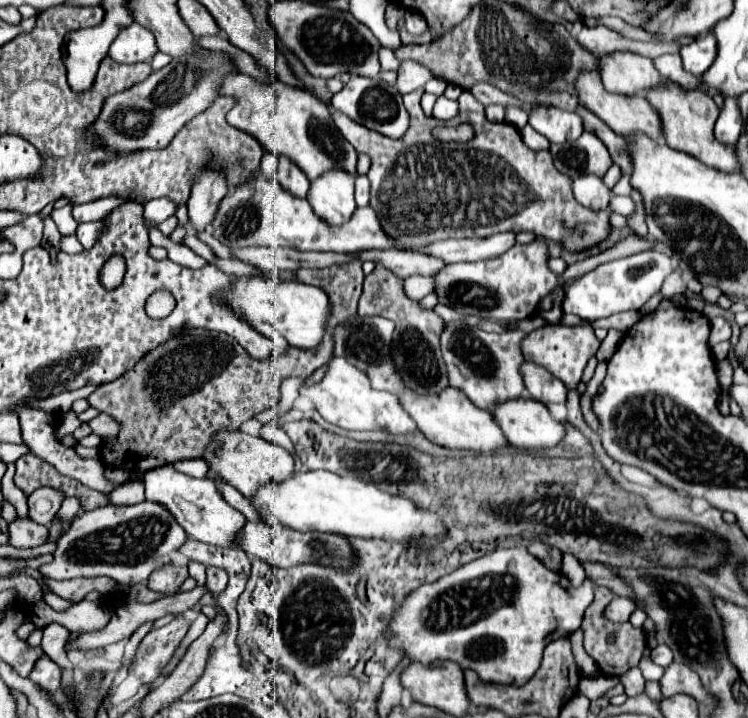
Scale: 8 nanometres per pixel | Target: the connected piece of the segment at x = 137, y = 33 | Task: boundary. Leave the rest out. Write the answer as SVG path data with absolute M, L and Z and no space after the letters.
M133 23L117 35L109 49L109 57L113 57L117 63L141 63L151 61L157 53L155 37L149 29L141 27L139 23Z

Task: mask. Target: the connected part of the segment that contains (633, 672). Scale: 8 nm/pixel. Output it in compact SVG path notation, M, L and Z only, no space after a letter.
M633 667L633 669L629 669L629 671L621 677L621 683L623 683L623 687L625 687L625 693L627 693L629 697L635 697L635 695L643 693L645 679L643 679L639 667Z

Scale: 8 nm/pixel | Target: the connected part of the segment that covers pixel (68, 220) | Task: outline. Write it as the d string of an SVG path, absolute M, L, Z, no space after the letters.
M71 203L61 207L61 209L55 209L51 219L57 223L57 227L63 235L75 235L77 233L77 221L71 215Z

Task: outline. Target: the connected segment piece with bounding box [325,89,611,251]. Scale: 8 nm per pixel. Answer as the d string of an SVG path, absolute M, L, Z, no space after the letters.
M417 89L417 91L413 91L413 93L403 95L403 103L405 103L407 111L411 113L411 125L409 125L407 133L405 133L403 137L399 137L399 139L389 139L389 137L385 137L385 135L381 135L381 133L377 133L377 131L371 131L371 129L367 129L367 127L363 127L363 125L351 121L349 117L345 117L341 111L333 109L331 103L325 103L325 105L329 105L329 113L333 113L333 123L337 123L337 129L341 129L341 135L343 135L359 153L367 153L367 155L371 157L371 169L367 171L367 177L369 177L369 181L371 181L371 201L369 201L369 205L371 205L371 209L377 213L377 219L381 221L381 229L385 229L385 233L389 233L389 237L393 237L397 249L415 251L415 249L425 247L425 245L429 245L429 243L433 243L433 241L439 241L439 239L489 237L489 235L495 235L495 233L501 233L501 231L513 231L513 233L531 231L531 233L535 233L535 235L539 235L539 237L547 237L547 239L551 239L551 241L563 243L563 247L565 247L567 251L583 251L583 249L589 249L589 247L597 245L599 241L603 241L603 239L607 237L607 233L609 233L609 213L611 213L611 209L605 209L605 211L595 213L595 211L591 211L591 209L585 209L581 203L577 203L577 199L573 197L573 191L571 191L571 177L567 177L567 175L563 175L561 171L555 169L553 159L549 157L549 151L533 151L533 149L529 149L529 147L523 143L521 133L519 133L513 125L509 125L509 123L491 123L491 121L485 117L485 107L483 107L469 91L463 91L463 93L461 93L461 97L457 99L457 103L459 103L459 113L457 113L457 117L453 117L453 119L447 121L447 123L463 123L463 121L469 121L469 123L475 127L477 137L475 137L473 141L467 141L467 143L445 143L445 141L437 141L437 139L433 139L431 129L437 127L437 125L443 125L443 121L439 121L439 119L435 119L435 117L427 117L427 115L423 113L423 109L421 109L421 105L419 105L421 95L423 95L423 89Z

